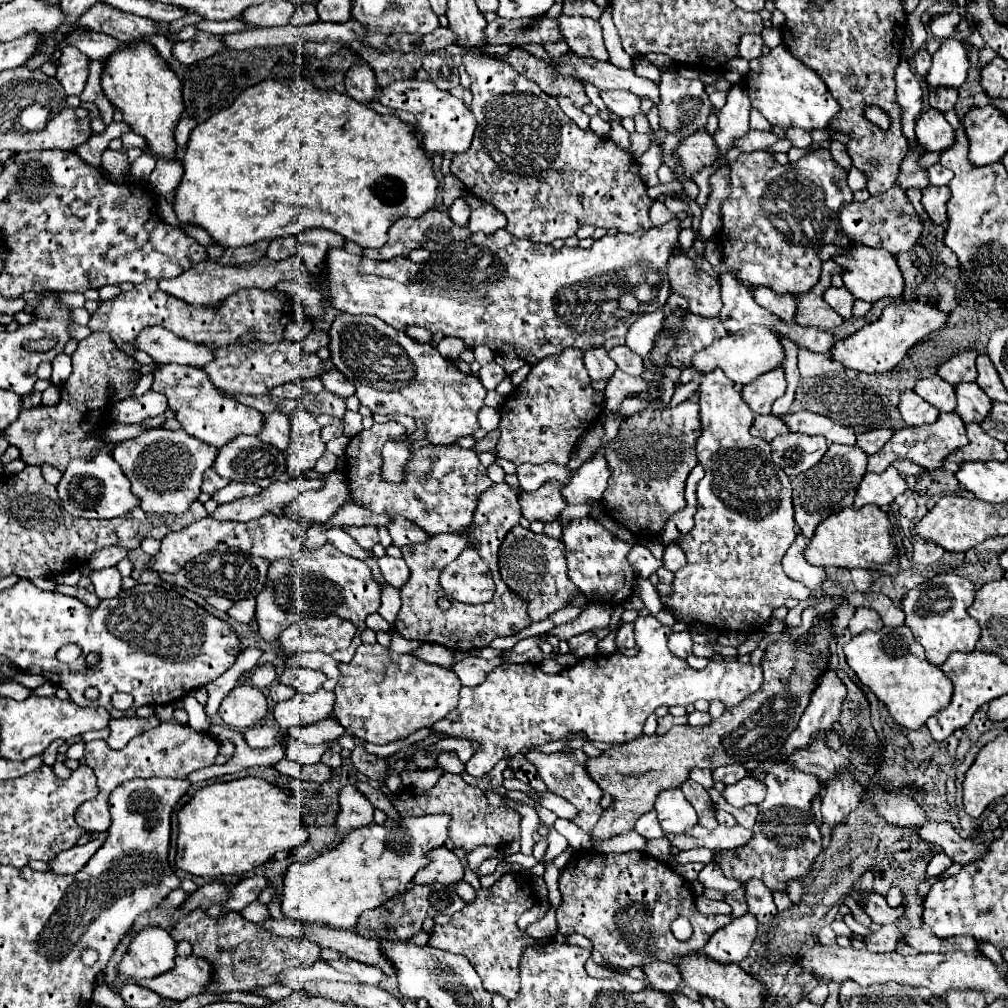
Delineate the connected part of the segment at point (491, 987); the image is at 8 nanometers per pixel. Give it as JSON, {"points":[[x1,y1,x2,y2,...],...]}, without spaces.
{"points":[[508,873,500,881,496,881,488,889,478,889,476,901,466,904,466,907,452,915,452,921,446,925,434,925,430,933,430,945,438,949,446,949,450,953,464,955,470,965,480,975,484,989,488,993,498,993,504,999,512,1001,520,991,520,959,528,947,544,947,544,941,526,935,520,931,516,921,536,903,536,895,530,885,530,877,524,873]]}

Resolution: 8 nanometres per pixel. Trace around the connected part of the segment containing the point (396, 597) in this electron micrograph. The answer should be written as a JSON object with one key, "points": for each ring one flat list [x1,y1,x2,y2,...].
{"points":[[386,583,382,587,382,607,380,607,380,615,394,625,396,621,396,615,398,615,398,609,400,609,400,591,396,587,390,587,390,583]]}

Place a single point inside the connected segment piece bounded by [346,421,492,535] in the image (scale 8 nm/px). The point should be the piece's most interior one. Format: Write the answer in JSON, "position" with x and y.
{"position":[443,483]}

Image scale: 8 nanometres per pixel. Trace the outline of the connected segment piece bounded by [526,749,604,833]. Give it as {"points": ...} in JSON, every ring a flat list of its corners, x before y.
{"points":[[576,749,576,751,568,751,568,753,542,753,542,751,530,751,526,753,526,759,536,765,540,779,546,783,546,789,562,795,566,801,570,801,576,809,578,809,578,819,572,819,572,823,576,823,580,829,584,829,586,833,596,825,596,821,602,815,602,807,600,807,600,799,602,799,602,789,592,781,592,777,586,771,586,755,584,751]]}

